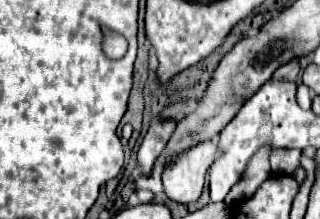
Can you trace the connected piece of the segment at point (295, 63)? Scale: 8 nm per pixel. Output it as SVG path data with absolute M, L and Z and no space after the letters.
M297 58L285 65L281 65L277 71L275 71L275 77L285 77L285 79L295 79L300 73L299 60Z

